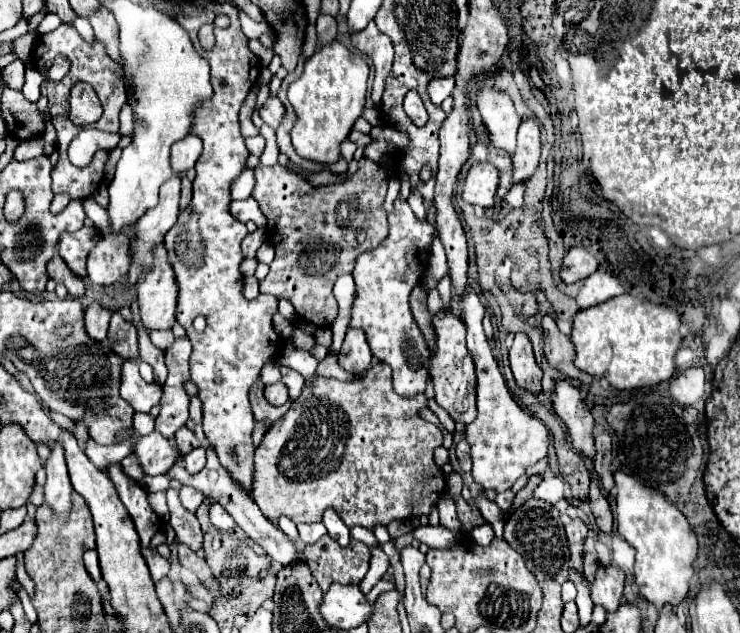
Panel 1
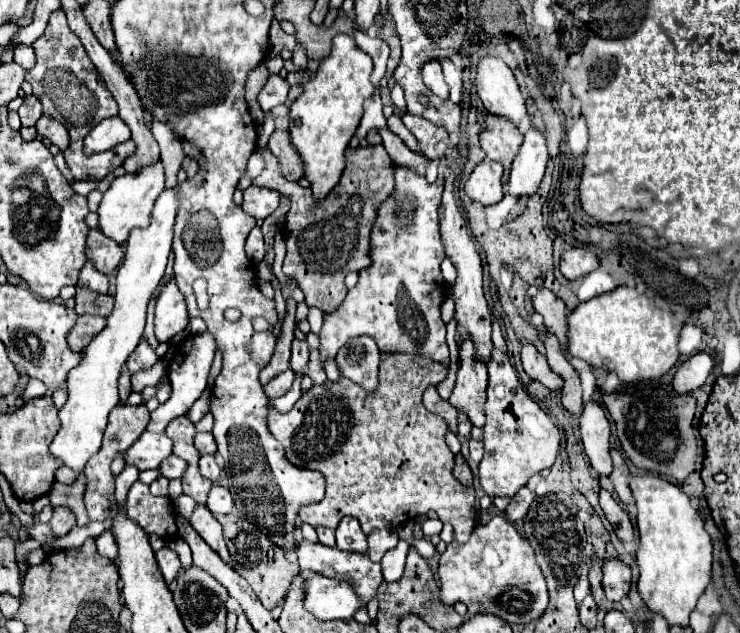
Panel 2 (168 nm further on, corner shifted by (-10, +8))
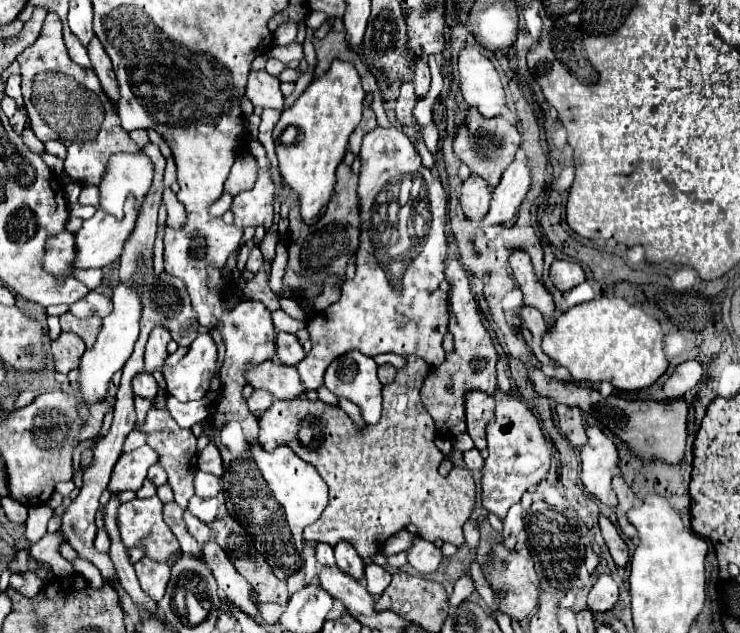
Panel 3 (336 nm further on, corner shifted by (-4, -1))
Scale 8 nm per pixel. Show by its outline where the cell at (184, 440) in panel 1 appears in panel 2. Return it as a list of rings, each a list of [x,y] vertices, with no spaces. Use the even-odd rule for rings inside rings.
[[[197,433],[195,435],[195,447],[201,455],[217,453],[217,445],[215,445],[215,439],[213,439],[211,433]]]

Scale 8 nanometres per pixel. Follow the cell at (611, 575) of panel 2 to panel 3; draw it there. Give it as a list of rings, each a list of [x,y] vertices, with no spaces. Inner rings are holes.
[[[609,574],[599,576],[597,584],[591,588],[587,596],[587,606],[591,612],[607,612],[613,608],[613,604],[619,598],[619,590],[615,580]]]

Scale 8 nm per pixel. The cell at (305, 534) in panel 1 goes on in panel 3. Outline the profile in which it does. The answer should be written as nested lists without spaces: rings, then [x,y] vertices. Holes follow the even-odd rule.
[[[317,544],[317,562],[321,566],[333,566],[335,564],[333,548],[329,544]]]

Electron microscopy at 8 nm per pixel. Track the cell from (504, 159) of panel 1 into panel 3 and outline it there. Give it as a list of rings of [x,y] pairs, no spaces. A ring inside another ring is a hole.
[[[469,108],[467,110],[467,118],[461,126],[457,126],[457,134],[453,140],[453,152],[457,154],[457,158],[461,162],[465,162],[471,172],[475,176],[481,176],[483,180],[487,180],[487,184],[491,188],[497,186],[497,182],[501,180],[501,174],[505,172],[505,168],[513,162],[513,156],[517,152],[521,144],[521,134],[517,132],[515,124],[511,124],[509,120],[497,116],[497,118],[485,118],[479,114],[479,110]]]

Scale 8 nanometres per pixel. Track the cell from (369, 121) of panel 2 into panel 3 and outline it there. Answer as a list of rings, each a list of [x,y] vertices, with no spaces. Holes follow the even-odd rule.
[[[375,128],[365,134],[359,152],[361,174],[359,174],[359,216],[361,216],[361,236],[359,250],[355,254],[357,272],[355,278],[343,286],[339,302],[325,310],[325,318],[317,314],[309,322],[309,334],[313,350],[297,364],[305,388],[317,390],[323,386],[323,374],[327,366],[341,354],[349,350],[359,350],[367,356],[377,356],[393,352],[399,356],[419,356],[431,368],[437,368],[443,358],[443,336],[447,334],[449,310],[447,292],[439,288],[445,280],[445,258],[447,258],[447,234],[445,234],[445,214],[447,214],[447,194],[439,178],[433,176],[421,164],[413,142],[405,134],[389,134],[391,130]]]

